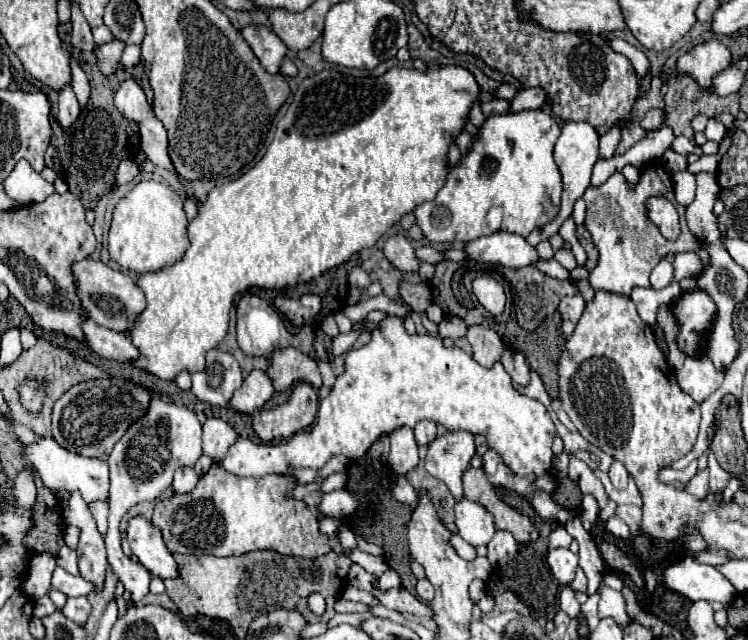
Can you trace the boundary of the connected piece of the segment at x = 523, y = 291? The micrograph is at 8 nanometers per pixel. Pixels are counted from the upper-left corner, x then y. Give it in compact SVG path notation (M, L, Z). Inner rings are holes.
M535 265L515 271L501 267L501 273L515 291L517 323L527 331L539 327L539 323L549 315L549 305L551 305L551 313L555 313L559 301L565 295L575 293L571 281L553 279L541 273Z

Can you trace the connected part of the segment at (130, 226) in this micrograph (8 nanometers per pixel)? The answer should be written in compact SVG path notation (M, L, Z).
M141 181L115 205L107 249L111 261L119 263L125 271L155 273L179 261L187 247L189 239L183 201L169 185Z

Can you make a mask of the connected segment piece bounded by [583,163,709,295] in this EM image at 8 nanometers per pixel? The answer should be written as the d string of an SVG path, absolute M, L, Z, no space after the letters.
M653 163L645 169L641 169L639 181L635 185L627 183L623 173L615 171L613 177L609 177L599 187L587 187L583 199L587 203L587 217L585 217L585 229L591 233L593 245L597 247L597 267L591 271L591 285L595 291L605 289L619 295L631 295L633 287L649 287L649 273L651 269L667 255L677 255L685 251L695 251L703 261L703 271L709 267L709 251L705 251L705 245L697 235L689 231L689 225L685 223L685 207L677 205L679 219L681 219L681 235L677 241L667 241L659 229L645 217L645 199L651 195L673 195L671 175L665 171L661 163Z

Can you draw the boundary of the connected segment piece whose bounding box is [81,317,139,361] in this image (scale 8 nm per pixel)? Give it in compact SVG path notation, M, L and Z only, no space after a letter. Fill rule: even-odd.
M89 317L83 319L81 329L83 329L83 335L85 335L87 345L97 355L101 355L105 359L133 361L139 355L139 351L131 345L131 341L125 335L121 335L117 331L111 331L107 327L101 327L93 319L89 319Z

